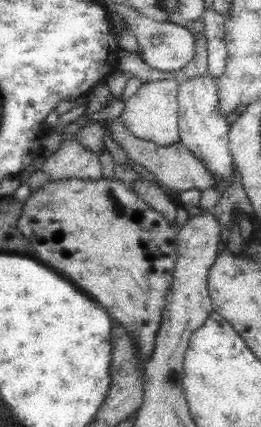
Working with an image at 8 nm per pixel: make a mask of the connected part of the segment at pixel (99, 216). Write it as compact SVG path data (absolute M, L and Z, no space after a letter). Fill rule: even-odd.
M103 177L101 179L67 178L55 181L49 180L42 187L31 190L25 201L18 205L17 211L19 213L17 213L18 222L16 226L19 228L19 232L25 236L25 240L29 242L29 246L33 248L33 256L39 258L41 262L49 264L53 270L57 270L65 278L69 278L79 288L79 291L83 290L85 294L89 294L89 298L93 298L93 301L102 304L102 308L108 312L110 317L117 320L119 325L123 325L127 332L133 336L132 340L138 345L138 352L141 352L140 360L142 360L143 364L146 363L150 352L153 352L155 334L160 328L161 312L163 306L165 306L165 298L173 280L174 268L178 257L176 245L177 227L172 225L162 214L153 210L152 206L149 206L149 203L145 202L131 185L117 178L113 180Z

